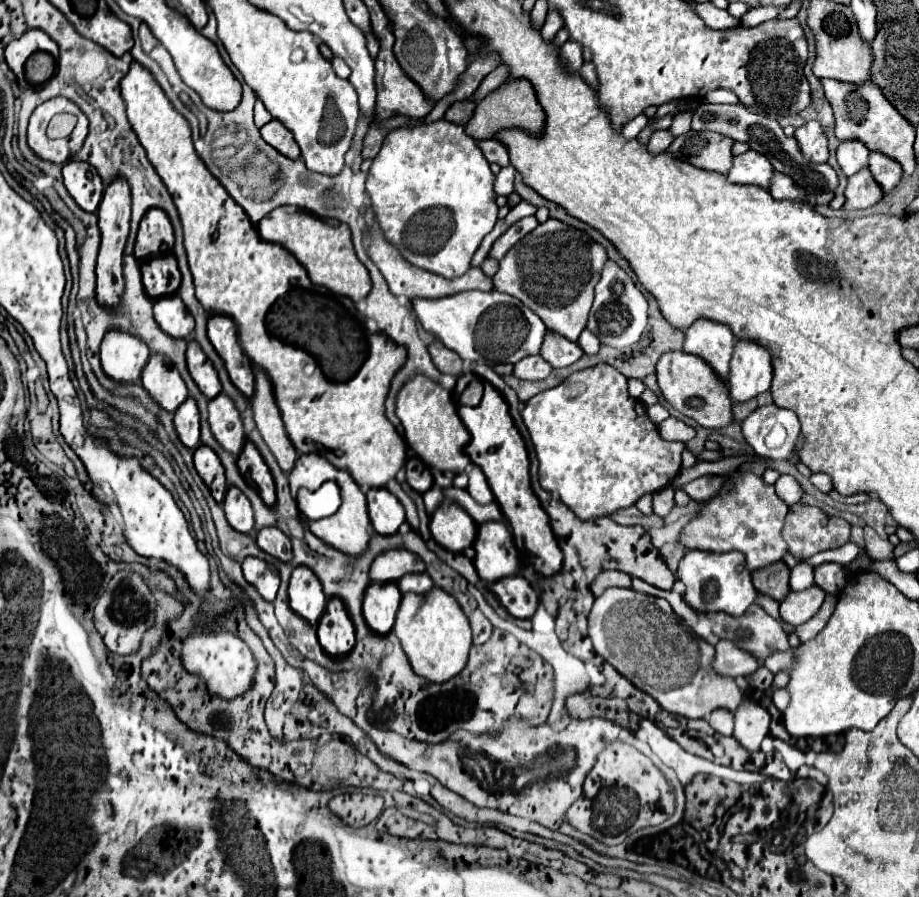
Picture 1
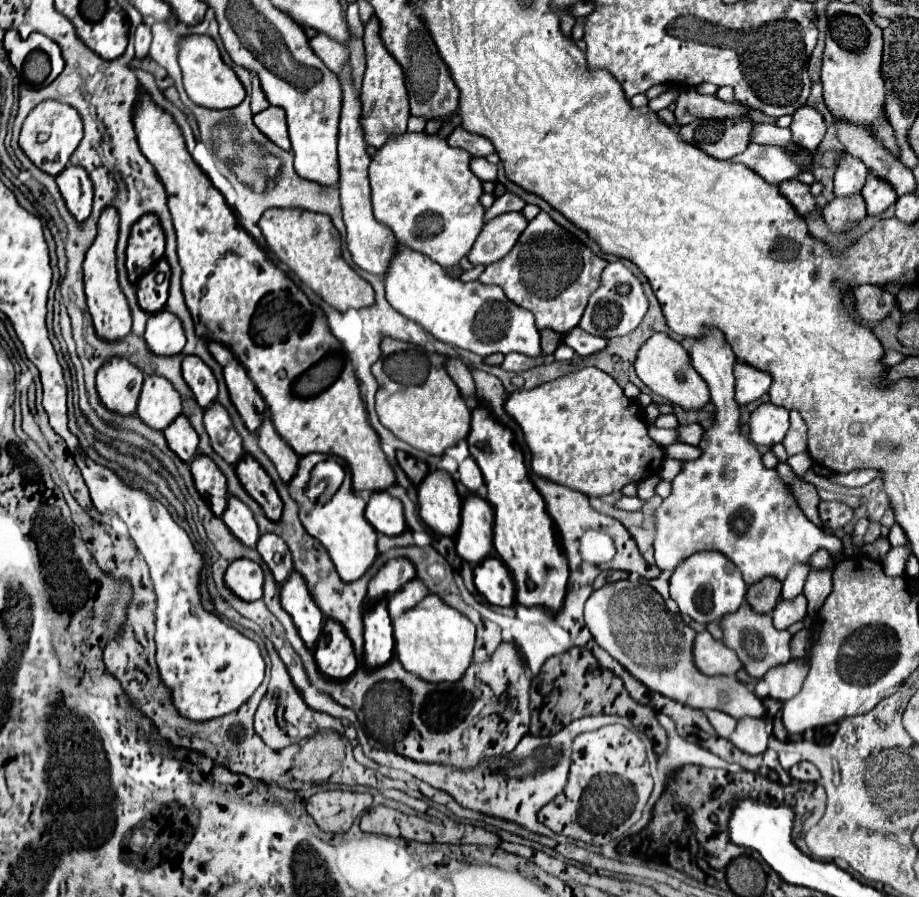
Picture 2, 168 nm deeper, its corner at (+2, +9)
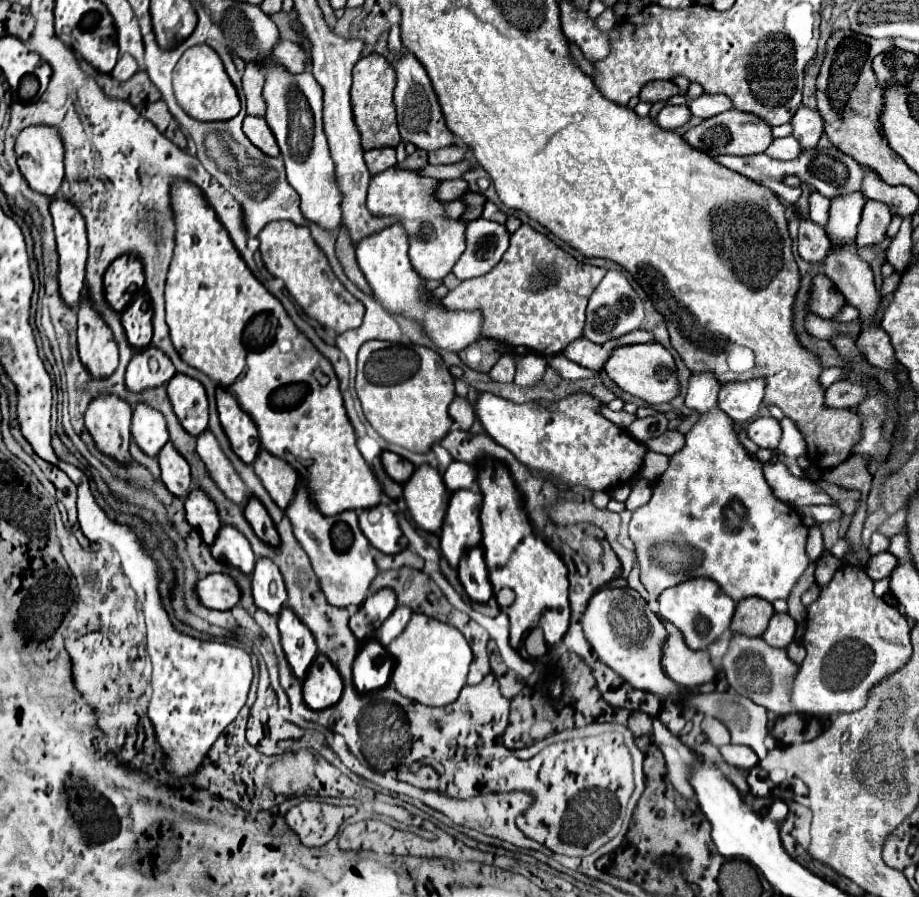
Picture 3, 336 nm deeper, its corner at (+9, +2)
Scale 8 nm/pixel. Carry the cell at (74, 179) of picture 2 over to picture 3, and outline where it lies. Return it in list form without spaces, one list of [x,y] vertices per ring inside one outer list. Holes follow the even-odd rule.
[[[56,197],[50,203],[50,213],[54,219],[54,233],[56,233],[56,247],[58,247],[58,289],[64,305],[70,309],[78,309],[82,301],[82,291],[84,291],[84,267],[86,267],[86,253],[88,253],[88,241],[86,241],[86,225],[76,211],[76,207],[62,199]]]

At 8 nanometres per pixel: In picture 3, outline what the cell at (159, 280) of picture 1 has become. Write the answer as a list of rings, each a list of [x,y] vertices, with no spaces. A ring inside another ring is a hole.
[[[140,295],[138,301],[128,307],[122,317],[122,327],[126,331],[126,339],[134,349],[146,349],[152,339],[152,305],[148,295]]]

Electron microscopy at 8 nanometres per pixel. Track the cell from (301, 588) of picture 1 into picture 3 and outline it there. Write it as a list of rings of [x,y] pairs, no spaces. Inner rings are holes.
[[[288,607],[284,609],[284,613],[280,613],[278,627],[280,627],[280,641],[282,641],[284,655],[288,659],[288,665],[294,677],[302,681],[318,653],[316,641],[308,631],[308,627]]]

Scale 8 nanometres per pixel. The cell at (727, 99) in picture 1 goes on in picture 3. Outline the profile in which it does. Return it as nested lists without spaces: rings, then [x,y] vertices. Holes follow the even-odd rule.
[[[702,93],[700,97],[690,99],[688,105],[690,105],[690,111],[700,119],[732,109],[732,101],[726,95],[710,95],[710,93]]]

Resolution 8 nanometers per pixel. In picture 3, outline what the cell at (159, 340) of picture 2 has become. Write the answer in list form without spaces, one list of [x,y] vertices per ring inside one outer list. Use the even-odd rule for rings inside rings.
[[[146,347],[144,351],[136,351],[132,355],[132,361],[126,369],[126,389],[130,393],[142,393],[146,389],[156,389],[160,385],[166,385],[174,375],[176,375],[176,371],[174,371],[172,361],[162,351],[158,351],[154,347]]]

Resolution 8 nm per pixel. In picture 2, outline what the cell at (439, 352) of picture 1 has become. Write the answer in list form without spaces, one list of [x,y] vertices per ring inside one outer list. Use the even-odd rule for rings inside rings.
[[[447,356],[445,368],[447,368],[449,376],[453,378],[453,382],[457,384],[457,388],[461,390],[461,394],[463,394],[465,398],[473,398],[473,396],[475,396],[475,382],[473,382],[473,376],[471,376],[469,368],[461,362],[461,358],[451,358],[451,356]]]

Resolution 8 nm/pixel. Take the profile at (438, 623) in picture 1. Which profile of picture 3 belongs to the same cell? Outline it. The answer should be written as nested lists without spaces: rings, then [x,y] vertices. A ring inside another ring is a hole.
[[[414,613],[402,635],[398,635],[398,639],[394,639],[386,649],[394,659],[394,669],[390,675],[392,685],[396,691],[400,691],[400,695],[416,703],[444,707],[454,703],[460,689],[466,685],[472,649],[464,635],[452,625],[440,623],[422,613]]]

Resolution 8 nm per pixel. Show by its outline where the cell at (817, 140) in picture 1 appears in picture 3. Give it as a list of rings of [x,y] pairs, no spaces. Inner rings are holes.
[[[800,105],[790,123],[794,125],[794,133],[792,135],[800,141],[802,149],[816,147],[822,131],[824,131],[822,117],[820,117],[820,113],[816,109],[810,109],[810,107]]]

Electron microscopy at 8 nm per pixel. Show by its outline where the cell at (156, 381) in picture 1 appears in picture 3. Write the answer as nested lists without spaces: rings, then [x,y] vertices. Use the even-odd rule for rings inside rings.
[[[140,403],[132,415],[132,437],[148,457],[158,457],[160,449],[168,443],[164,415]]]

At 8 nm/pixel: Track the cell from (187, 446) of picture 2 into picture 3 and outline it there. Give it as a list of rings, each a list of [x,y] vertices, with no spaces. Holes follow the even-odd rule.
[[[166,443],[166,447],[158,455],[158,463],[162,469],[162,483],[166,489],[176,497],[186,497],[190,493],[190,465],[184,457],[172,447],[172,443]]]

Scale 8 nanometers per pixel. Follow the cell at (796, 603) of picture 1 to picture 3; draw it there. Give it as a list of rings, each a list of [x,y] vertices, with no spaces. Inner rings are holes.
[[[774,613],[762,639],[772,647],[786,649],[794,641],[794,631],[796,631],[796,621],[788,613]]]

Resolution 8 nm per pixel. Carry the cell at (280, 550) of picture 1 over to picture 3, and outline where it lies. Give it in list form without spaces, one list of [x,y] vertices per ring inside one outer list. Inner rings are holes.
[[[258,559],[252,575],[252,597],[256,607],[278,617],[286,605],[286,587],[278,567],[270,559]]]

